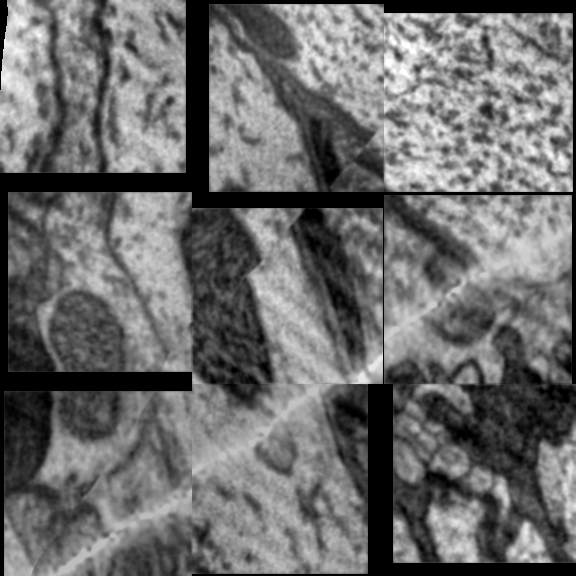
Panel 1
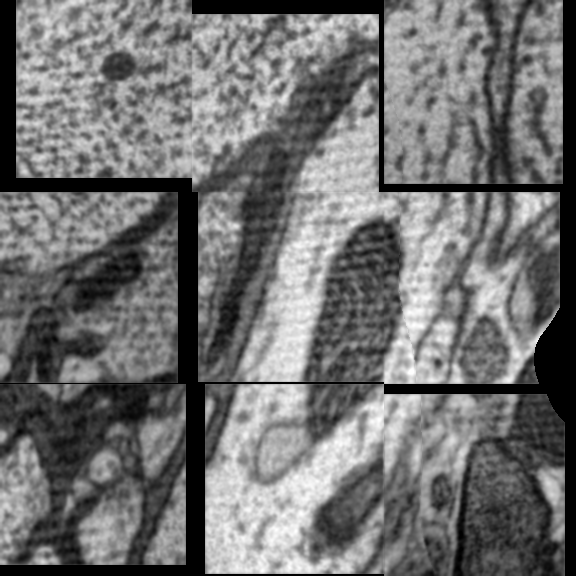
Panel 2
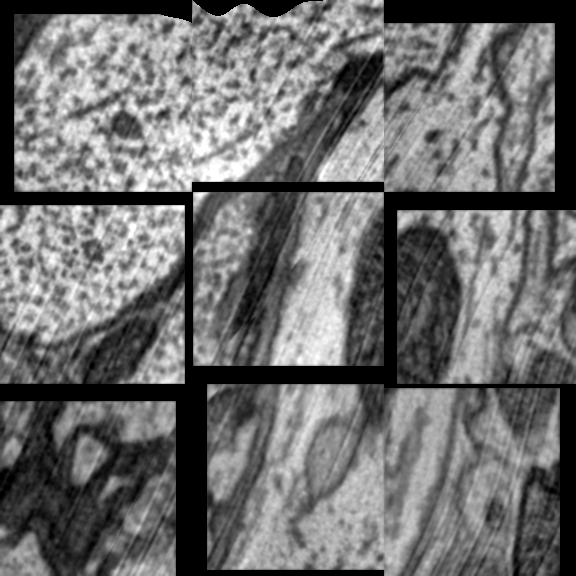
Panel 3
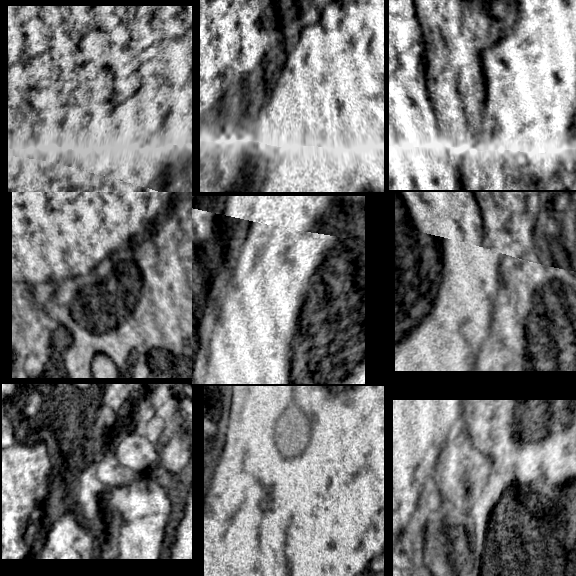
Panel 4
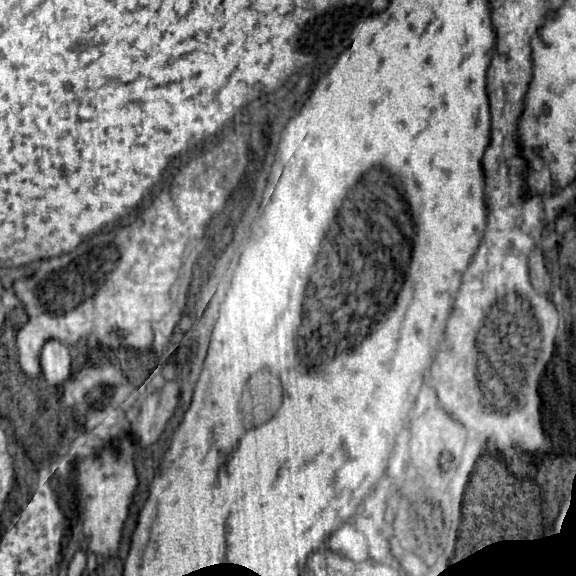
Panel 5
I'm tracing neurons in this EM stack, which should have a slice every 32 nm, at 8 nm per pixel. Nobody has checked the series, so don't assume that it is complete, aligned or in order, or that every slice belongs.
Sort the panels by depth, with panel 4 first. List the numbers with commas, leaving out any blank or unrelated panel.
4, 1, 5, 3, 2

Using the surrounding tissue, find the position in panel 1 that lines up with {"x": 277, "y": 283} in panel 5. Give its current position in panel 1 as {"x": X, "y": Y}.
{"x": 291, "y": 344}

